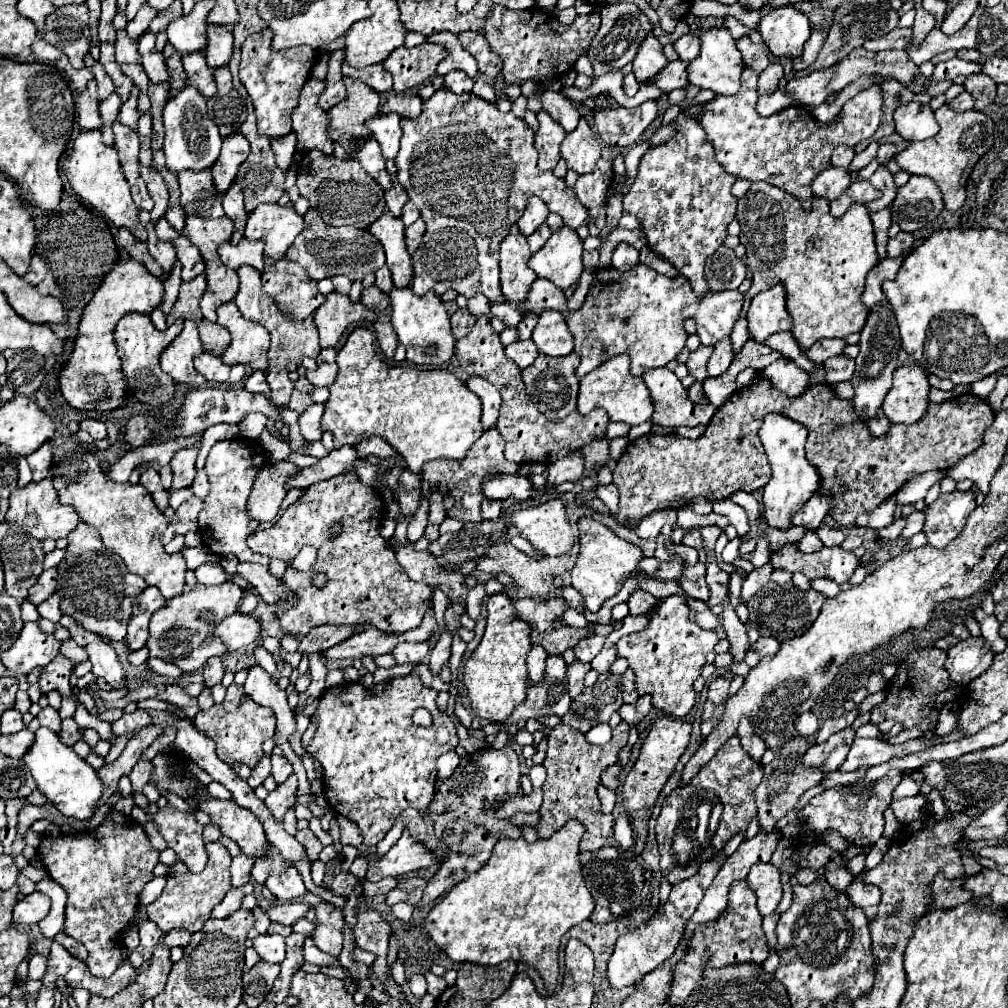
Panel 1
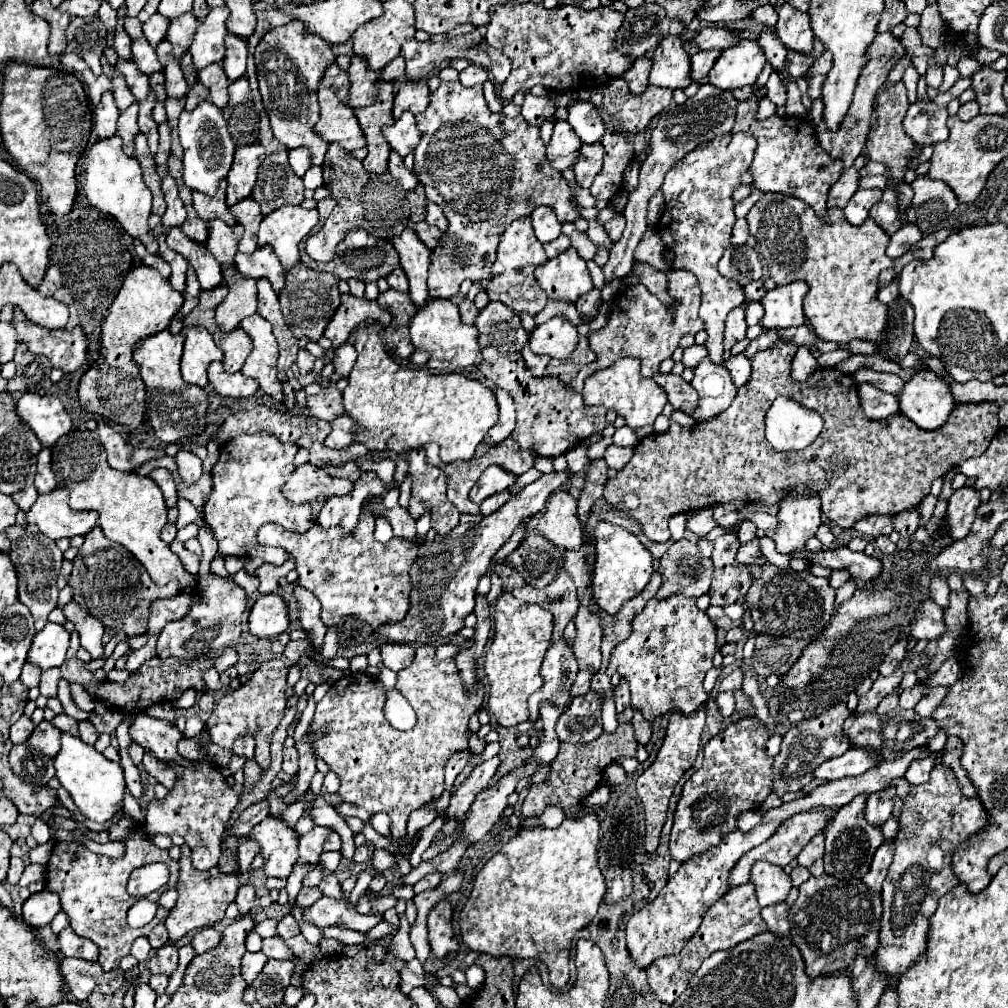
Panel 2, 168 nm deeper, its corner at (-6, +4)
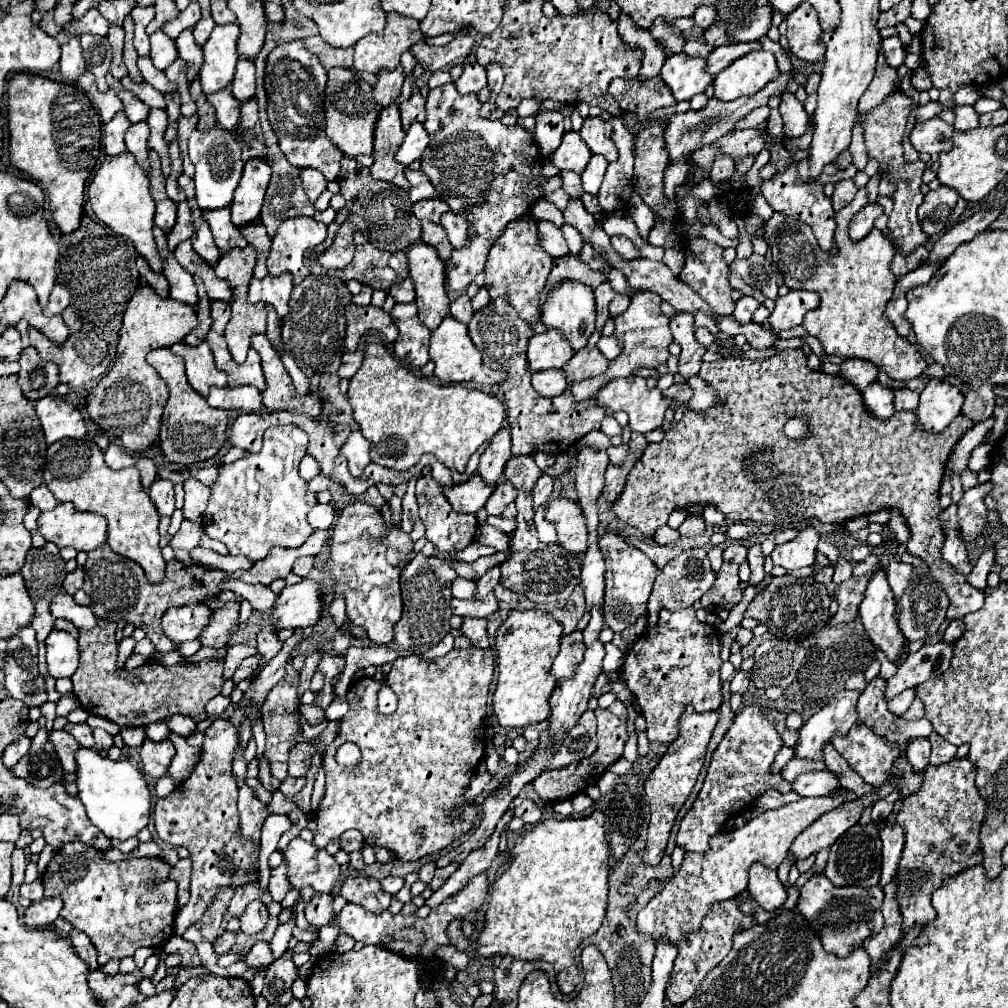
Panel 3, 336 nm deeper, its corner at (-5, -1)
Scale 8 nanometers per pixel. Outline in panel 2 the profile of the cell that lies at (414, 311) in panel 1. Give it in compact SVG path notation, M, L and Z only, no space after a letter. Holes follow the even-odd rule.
M430 299L426 307L418 309L410 323L410 337L416 349L426 349L432 353L432 359L428 361L430 369L446 369L446 371L458 371L466 367L476 367L482 363L480 345L478 345L478 329L474 325L462 323L458 315L458 307L450 299Z

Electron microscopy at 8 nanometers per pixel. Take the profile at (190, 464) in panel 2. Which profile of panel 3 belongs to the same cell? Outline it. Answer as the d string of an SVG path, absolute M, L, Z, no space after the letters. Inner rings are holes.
M187 478L183 484L185 490L185 504L183 504L183 518L201 524L203 522L203 512L207 508L209 500L209 488L203 486L195 478Z

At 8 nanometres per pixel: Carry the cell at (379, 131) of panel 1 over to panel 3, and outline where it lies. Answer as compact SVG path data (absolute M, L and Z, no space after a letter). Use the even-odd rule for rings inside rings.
M411 122L409 130L407 130L407 136L403 140L403 144L399 146L399 150L395 152L395 160L401 162L403 166L409 166L413 160L419 160L425 146L429 144L429 136L423 128L421 122Z

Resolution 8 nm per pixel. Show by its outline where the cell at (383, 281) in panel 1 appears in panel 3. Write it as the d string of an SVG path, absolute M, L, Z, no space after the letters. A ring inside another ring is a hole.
M405 278L403 282L393 284L393 288L389 288L389 294L391 294L397 302L413 302L413 300L415 300L415 292L413 292L413 282L411 282L411 278Z

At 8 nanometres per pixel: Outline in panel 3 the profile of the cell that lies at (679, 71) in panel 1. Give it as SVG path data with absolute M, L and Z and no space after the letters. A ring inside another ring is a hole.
M747 42L747 44L727 44L727 46L719 46L715 48L709 56L707 56L707 74L715 76L719 74L723 68L727 68L733 60L753 52L753 50L759 50L759 42Z

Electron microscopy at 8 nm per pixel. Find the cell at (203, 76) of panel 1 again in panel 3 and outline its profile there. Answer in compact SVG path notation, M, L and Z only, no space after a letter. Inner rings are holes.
M223 88L219 92L213 92L207 96L207 100L213 104L215 114L217 114L217 124L225 130L233 130L237 126L237 116L239 116L239 108L237 108L237 100L233 98L233 94Z

